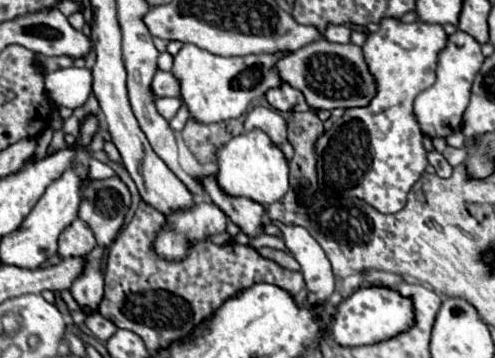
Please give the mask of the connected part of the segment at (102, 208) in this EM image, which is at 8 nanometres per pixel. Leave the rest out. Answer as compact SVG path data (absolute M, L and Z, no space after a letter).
M115 175L103 181L91 181L85 187L79 217L91 227L97 245L107 247L115 241L129 207L131 193Z

